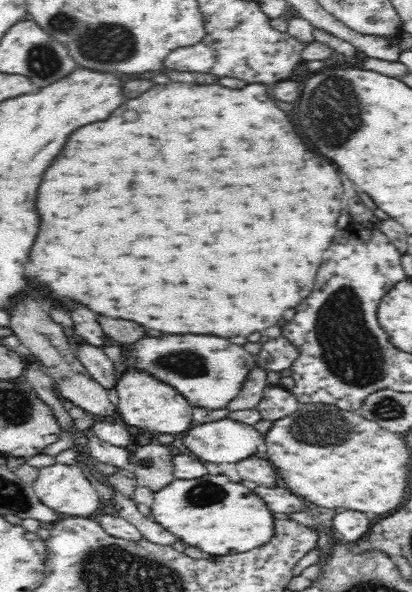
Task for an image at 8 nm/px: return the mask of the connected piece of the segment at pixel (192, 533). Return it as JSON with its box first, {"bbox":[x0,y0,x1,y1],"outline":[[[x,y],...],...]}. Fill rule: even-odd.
{"bbox":[150,474,275,555],"outline":[[[205,474],[191,480],[175,479],[169,486],[154,494],[150,517],[181,541],[185,546],[197,547],[209,555],[240,554],[267,545],[275,537],[275,518],[265,499],[249,490],[241,482],[233,482],[224,474]]]}

